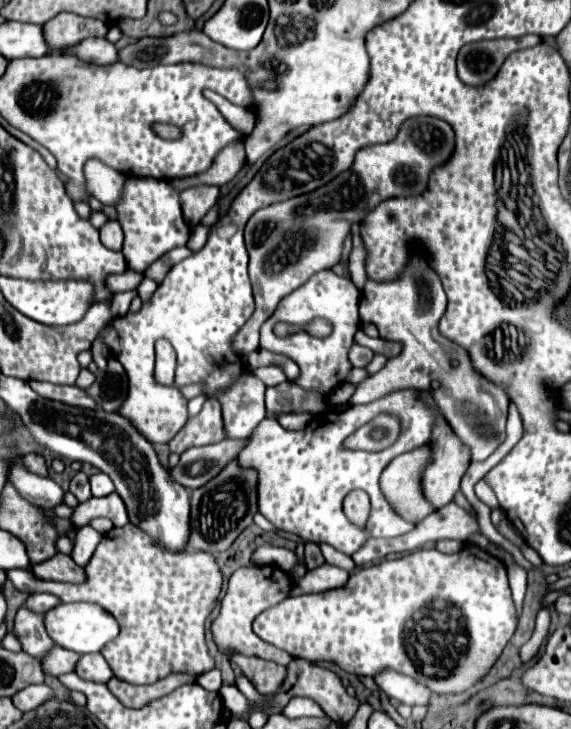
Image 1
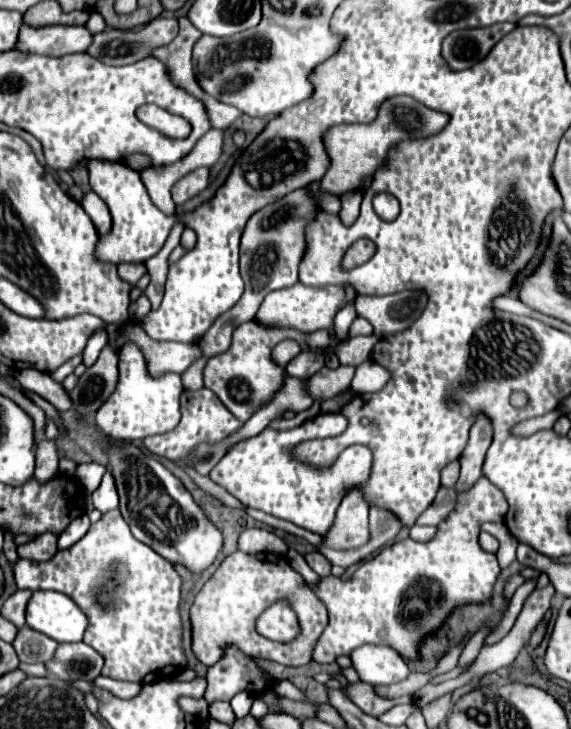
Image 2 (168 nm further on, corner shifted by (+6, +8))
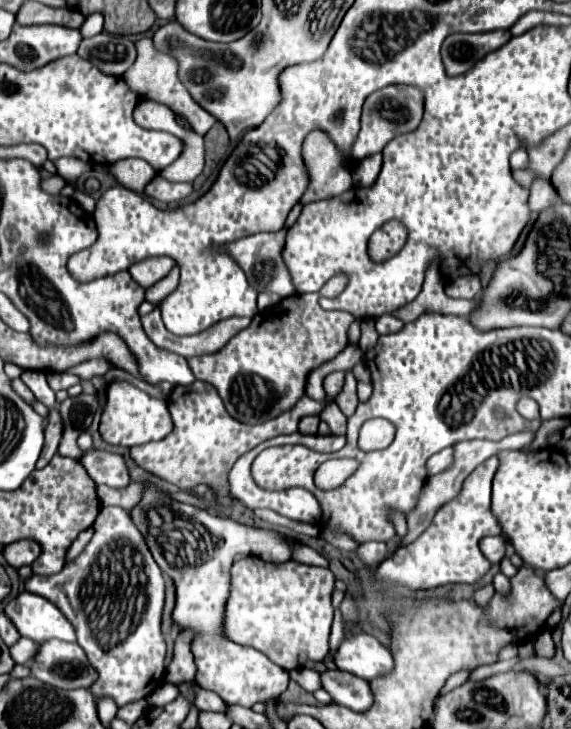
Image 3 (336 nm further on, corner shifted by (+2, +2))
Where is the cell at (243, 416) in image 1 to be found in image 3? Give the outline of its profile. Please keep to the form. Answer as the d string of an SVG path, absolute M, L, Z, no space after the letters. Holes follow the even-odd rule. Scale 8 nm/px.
M294 294L290 298L284 298L278 306L258 312L252 318L250 326L238 332L220 352L190 358L188 364L196 380L208 382L218 390L232 418L244 424L260 424L268 418L276 418L278 414L296 404L296 400L304 394L308 372L318 368L322 362L332 360L348 344L348 326L352 324L352 320L354 316L348 312L322 310L316 294Z

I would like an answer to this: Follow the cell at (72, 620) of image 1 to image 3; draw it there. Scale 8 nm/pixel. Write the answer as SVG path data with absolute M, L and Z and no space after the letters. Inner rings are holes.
M22 592L18 598L10 600L4 608L20 636L32 638L38 644L44 644L52 638L64 642L76 642L76 630L70 620L54 606L50 600Z

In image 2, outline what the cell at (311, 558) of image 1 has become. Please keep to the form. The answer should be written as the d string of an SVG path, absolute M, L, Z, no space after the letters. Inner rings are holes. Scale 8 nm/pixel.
M320 552L306 554L306 562L308 562L308 566L310 566L320 578L330 576L330 568L332 568L332 564L330 564L330 560L328 560L326 556L322 556Z

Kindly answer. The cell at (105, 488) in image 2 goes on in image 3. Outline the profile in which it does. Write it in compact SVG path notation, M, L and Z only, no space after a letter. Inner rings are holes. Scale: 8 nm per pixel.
M92 450L84 454L80 462L96 484L106 484L110 488L126 488L130 484L126 464L122 456L118 454L104 452L104 450Z

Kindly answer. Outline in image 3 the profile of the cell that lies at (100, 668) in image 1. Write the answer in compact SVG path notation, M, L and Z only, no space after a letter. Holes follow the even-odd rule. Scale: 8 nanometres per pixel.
M62 640L42 644L30 670L40 682L62 690L90 688L98 680L98 672L90 666L86 652L78 644Z

